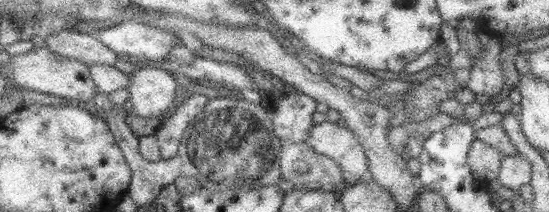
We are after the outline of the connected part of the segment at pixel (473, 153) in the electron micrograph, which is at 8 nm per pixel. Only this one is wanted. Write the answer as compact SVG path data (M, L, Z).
M474 139L468 151L467 163L476 179L488 183L499 176L503 157L498 149Z

